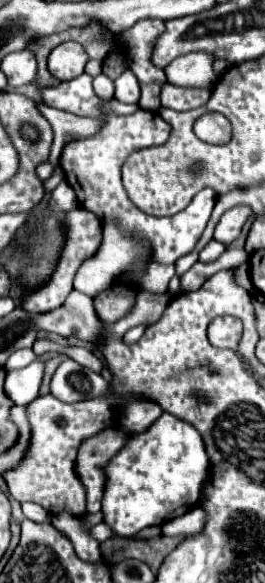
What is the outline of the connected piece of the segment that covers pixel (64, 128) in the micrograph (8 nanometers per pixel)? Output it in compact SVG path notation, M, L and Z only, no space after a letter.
M44 103L38 105L42 115L50 121L52 129L54 129L54 147L52 147L52 155L50 155L50 163L58 165L58 157L60 157L60 149L74 141L74 139L88 139L92 135L96 135L96 131L100 131L100 127L104 125L102 119L90 119L90 117L78 117L60 109L52 109Z

